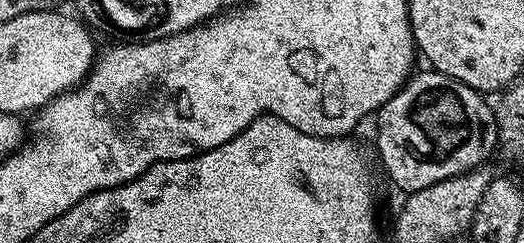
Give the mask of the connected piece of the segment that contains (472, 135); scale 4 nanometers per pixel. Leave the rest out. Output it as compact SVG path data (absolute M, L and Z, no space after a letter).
M424 71L410 75L405 85L375 116L377 152L381 155L381 164L386 174L393 179L394 186L402 188L405 194L423 190L423 186L431 186L435 182L443 182L443 178L482 167L488 161L485 159L492 154L493 147L496 149L499 144L496 118L492 116L482 93L442 72Z

